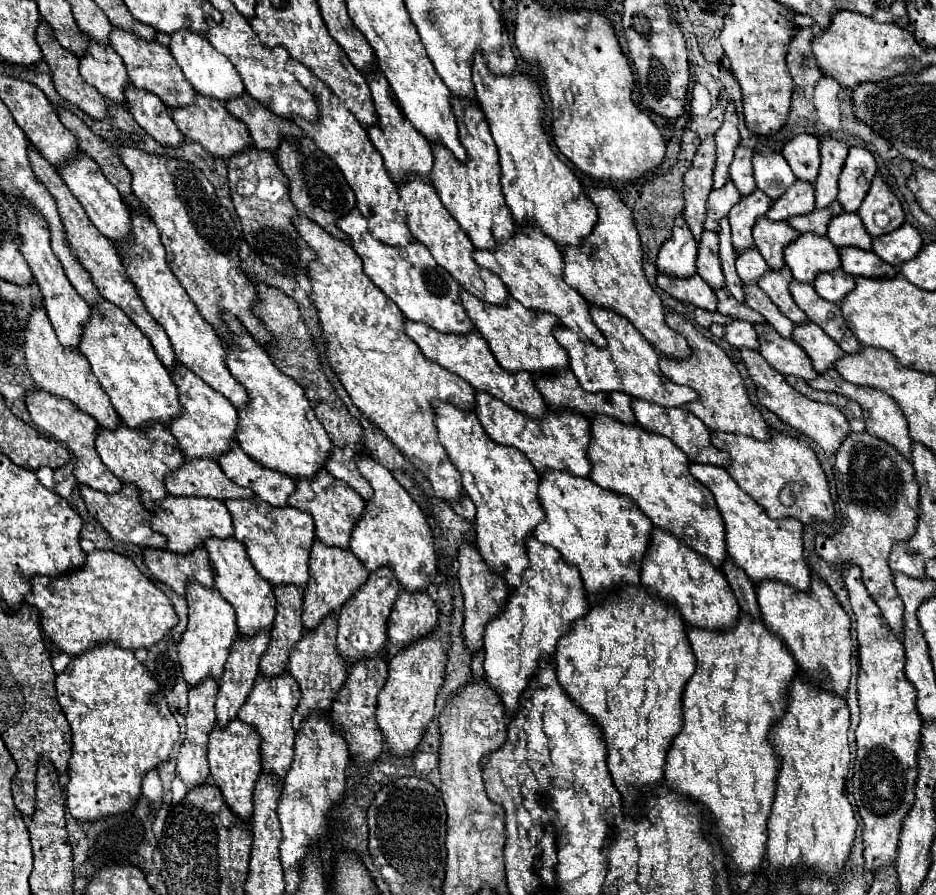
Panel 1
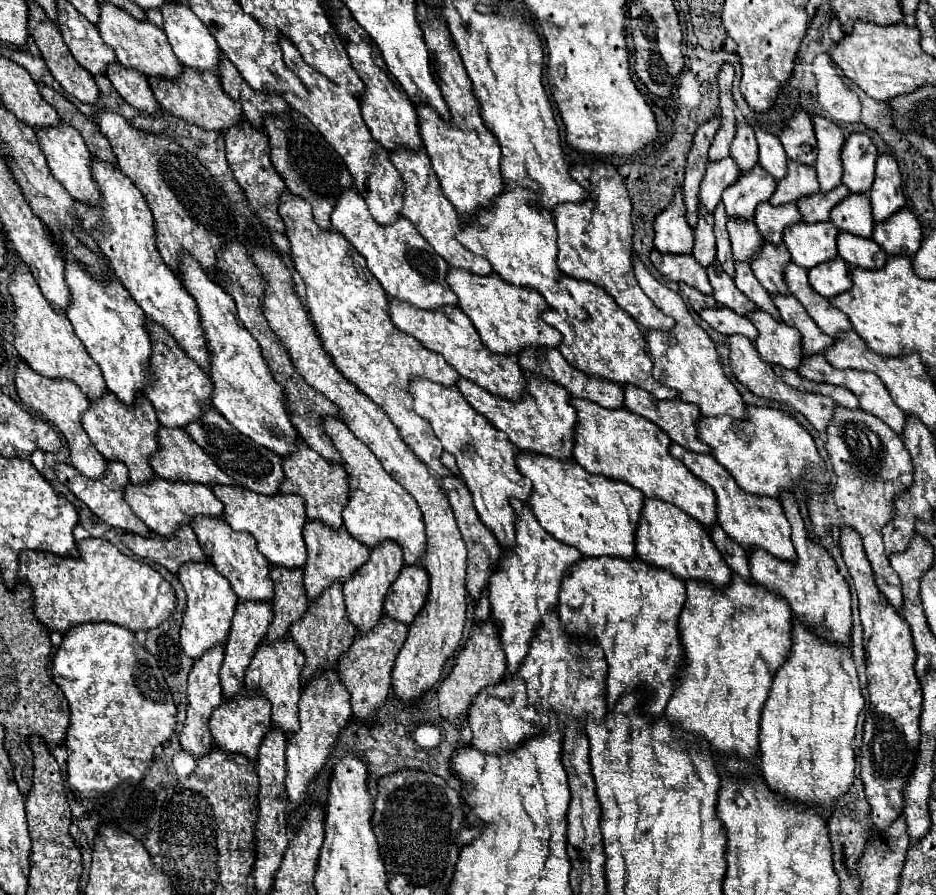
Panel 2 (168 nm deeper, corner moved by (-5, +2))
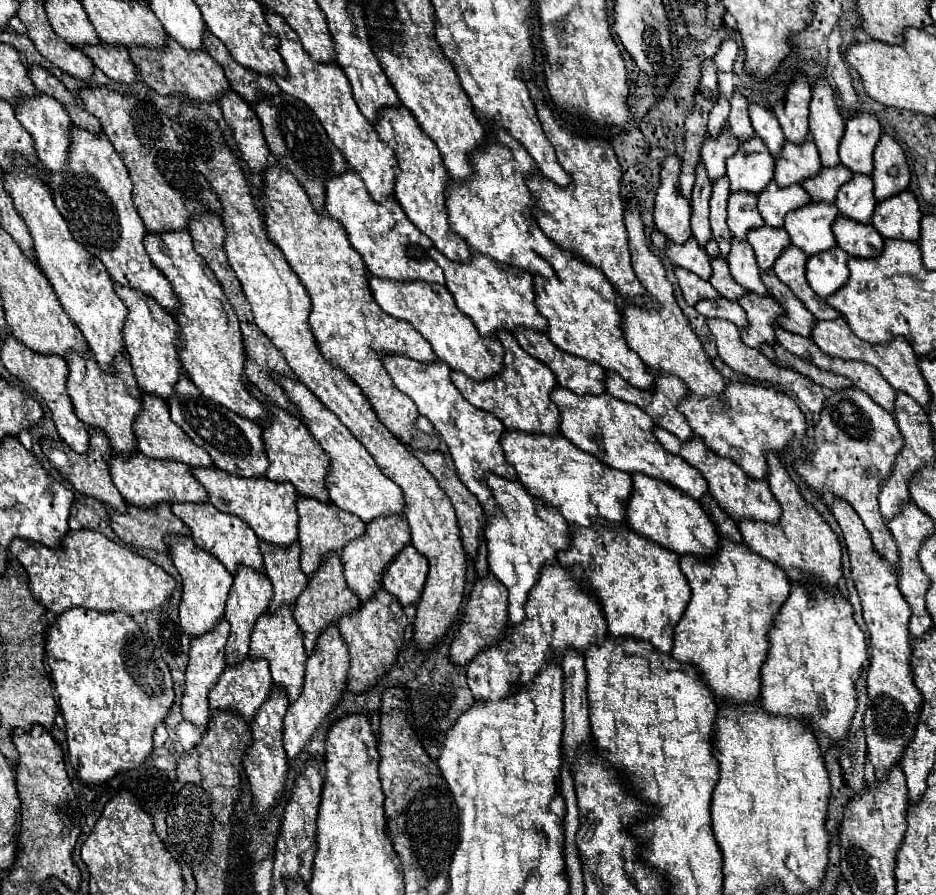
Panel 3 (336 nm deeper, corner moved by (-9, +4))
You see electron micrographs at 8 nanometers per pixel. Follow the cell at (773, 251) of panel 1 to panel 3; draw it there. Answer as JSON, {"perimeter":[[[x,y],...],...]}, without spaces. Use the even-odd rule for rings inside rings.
{"perimeter":[[[771,182],[761,192],[757,208],[767,226],[783,228],[783,218],[787,216],[787,212],[793,212],[809,202],[811,202],[809,194],[805,194],[805,190],[799,184],[789,188],[779,188],[775,182]]]}

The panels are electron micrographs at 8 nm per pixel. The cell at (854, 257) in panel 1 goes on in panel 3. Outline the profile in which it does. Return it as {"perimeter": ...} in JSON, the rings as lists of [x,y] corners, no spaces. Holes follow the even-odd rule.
{"perimeter":[[[837,216],[833,234],[837,238],[837,246],[843,248],[849,256],[877,258],[883,252],[883,238],[871,224],[857,226],[857,222],[849,222],[847,218]]]}

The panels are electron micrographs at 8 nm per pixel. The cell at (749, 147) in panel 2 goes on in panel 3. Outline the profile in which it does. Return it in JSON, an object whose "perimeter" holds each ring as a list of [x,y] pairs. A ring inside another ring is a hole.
{"perimeter":[[[739,92],[733,94],[731,98],[731,114],[729,114],[729,128],[737,136],[739,142],[745,142],[755,136],[755,130],[749,122],[749,112],[747,112],[747,100]]]}

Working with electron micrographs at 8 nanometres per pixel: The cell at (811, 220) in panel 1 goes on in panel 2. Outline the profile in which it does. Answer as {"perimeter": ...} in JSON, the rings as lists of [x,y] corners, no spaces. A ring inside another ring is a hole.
{"perimeter":[[[839,184],[831,192],[815,192],[813,196],[803,196],[797,206],[803,214],[805,222],[825,222],[829,220],[829,212],[835,204],[839,204],[845,196],[849,196],[849,188],[845,184]]]}

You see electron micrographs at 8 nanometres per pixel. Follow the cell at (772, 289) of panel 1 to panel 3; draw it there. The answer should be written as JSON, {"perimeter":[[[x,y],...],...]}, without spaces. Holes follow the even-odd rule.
{"perimeter":[[[769,226],[751,230],[747,234],[747,242],[753,246],[757,264],[763,272],[771,272],[773,264],[781,256],[781,252],[791,246],[789,234],[785,230],[773,230]]]}

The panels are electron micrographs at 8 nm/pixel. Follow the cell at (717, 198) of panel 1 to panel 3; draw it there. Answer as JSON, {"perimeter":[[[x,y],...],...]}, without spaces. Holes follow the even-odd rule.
{"perimeter":[[[729,126],[723,128],[719,138],[707,136],[707,140],[701,148],[701,162],[703,162],[711,182],[725,176],[725,160],[737,152],[737,146],[739,146],[739,140],[733,134],[729,134]]]}

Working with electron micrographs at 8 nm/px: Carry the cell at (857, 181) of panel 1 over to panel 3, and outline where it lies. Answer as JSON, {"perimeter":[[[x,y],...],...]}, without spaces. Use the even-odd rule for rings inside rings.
{"perimeter":[[[867,112],[847,118],[845,136],[839,144],[841,164],[853,174],[869,176],[873,172],[873,150],[881,138],[879,120]]]}

